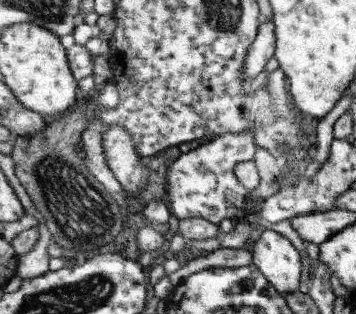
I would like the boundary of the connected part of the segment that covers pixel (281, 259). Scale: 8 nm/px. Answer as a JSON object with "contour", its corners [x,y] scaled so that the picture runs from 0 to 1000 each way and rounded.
{"contour":[[[744,732],[725,768],[702,777],[702,790],[713,841],[798,946],[809,927],[843,914],[848,825],[837,793],[798,748]]]}

